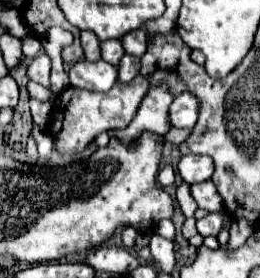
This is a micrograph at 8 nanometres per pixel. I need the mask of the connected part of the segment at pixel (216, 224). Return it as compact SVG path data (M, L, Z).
M220 209L218 213L208 213L206 217L202 217L202 219L198 219L198 221L196 221L198 233L200 233L202 237L208 237L208 235L218 235L218 231L222 229L224 219L228 219L226 209Z

